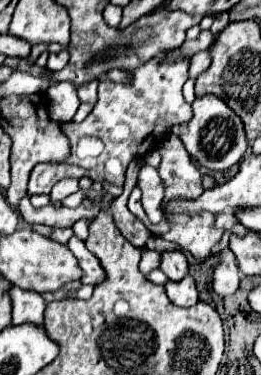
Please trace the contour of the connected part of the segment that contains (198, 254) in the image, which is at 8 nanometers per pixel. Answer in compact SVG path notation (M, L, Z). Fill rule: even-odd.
M211 213L169 215L167 221L171 223L171 231L165 233L165 239L179 243L195 259L209 259L213 247L221 239L221 231L211 229L213 219L215 215Z

